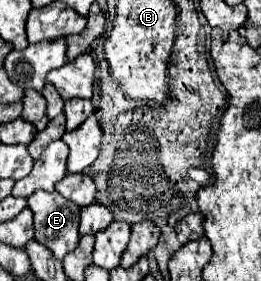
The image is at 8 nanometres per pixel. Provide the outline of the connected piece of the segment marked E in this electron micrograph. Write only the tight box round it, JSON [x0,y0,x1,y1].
[27,190,81,260]

